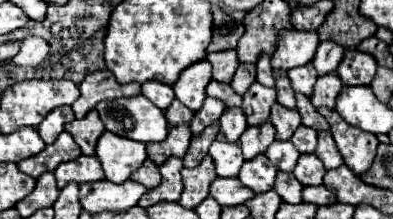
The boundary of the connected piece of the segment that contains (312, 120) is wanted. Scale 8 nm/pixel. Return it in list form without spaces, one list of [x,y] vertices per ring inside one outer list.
[[[297,94],[297,110],[299,110],[305,126],[315,128],[315,130],[329,130],[327,120],[317,112],[317,108],[311,104],[311,100],[307,96]]]

